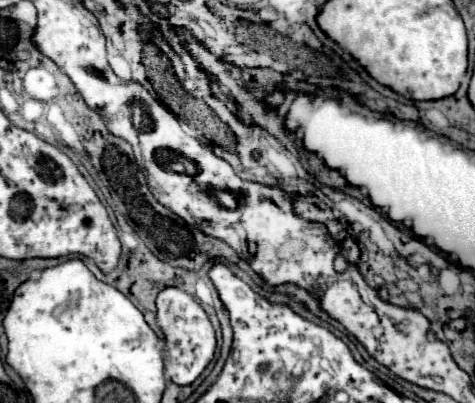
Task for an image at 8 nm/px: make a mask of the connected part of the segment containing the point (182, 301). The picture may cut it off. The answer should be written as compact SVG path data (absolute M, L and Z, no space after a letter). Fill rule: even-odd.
M178 287L162 289L158 293L156 307L158 307L158 315L156 315L158 325L166 335L166 355L168 355L166 375L178 385L190 385L200 377L206 365L214 359L214 351L216 351L214 327L206 311L202 309L202 305L192 295L188 295Z

